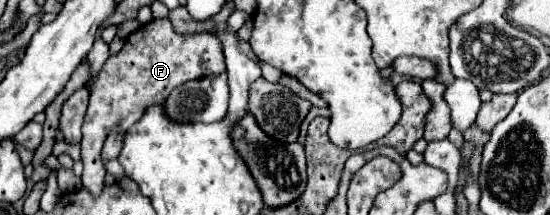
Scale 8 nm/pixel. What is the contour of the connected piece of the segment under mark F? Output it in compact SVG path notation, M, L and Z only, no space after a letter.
M152 20L140 30L128 36L120 54L110 56L102 72L88 84L90 106L82 126L82 184L96 196L104 186L104 164L100 158L106 132L120 124L122 130L128 130L136 124L146 108L162 104L166 96L182 82L192 78L202 78L210 74L222 74L226 70L224 54L220 40L212 32L200 34L176 34L168 20Z

